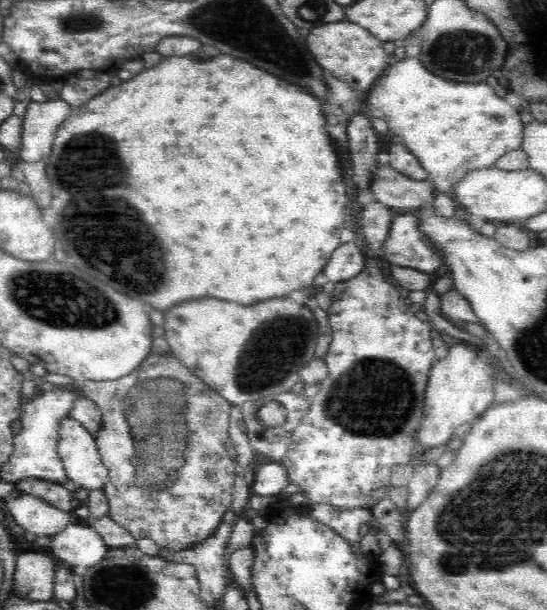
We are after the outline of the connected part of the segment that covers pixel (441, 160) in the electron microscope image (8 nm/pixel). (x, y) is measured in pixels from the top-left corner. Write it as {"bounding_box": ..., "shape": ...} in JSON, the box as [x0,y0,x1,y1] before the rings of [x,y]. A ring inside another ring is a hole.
{"bounding_box":[364,59,524,201],"shape":[[[403,59],[387,70],[369,89],[364,108],[368,115],[379,117],[388,123],[388,131],[401,137],[402,144],[415,154],[421,167],[427,172],[428,179],[434,183],[436,191],[451,197],[453,201],[454,185],[459,180],[475,169],[494,167],[499,157],[521,148],[524,138],[524,125],[519,111],[505,103],[505,99],[497,97],[489,85],[457,85],[453,81],[445,81],[429,73],[417,59]],[[491,113],[503,113],[501,121],[489,119]]]}

